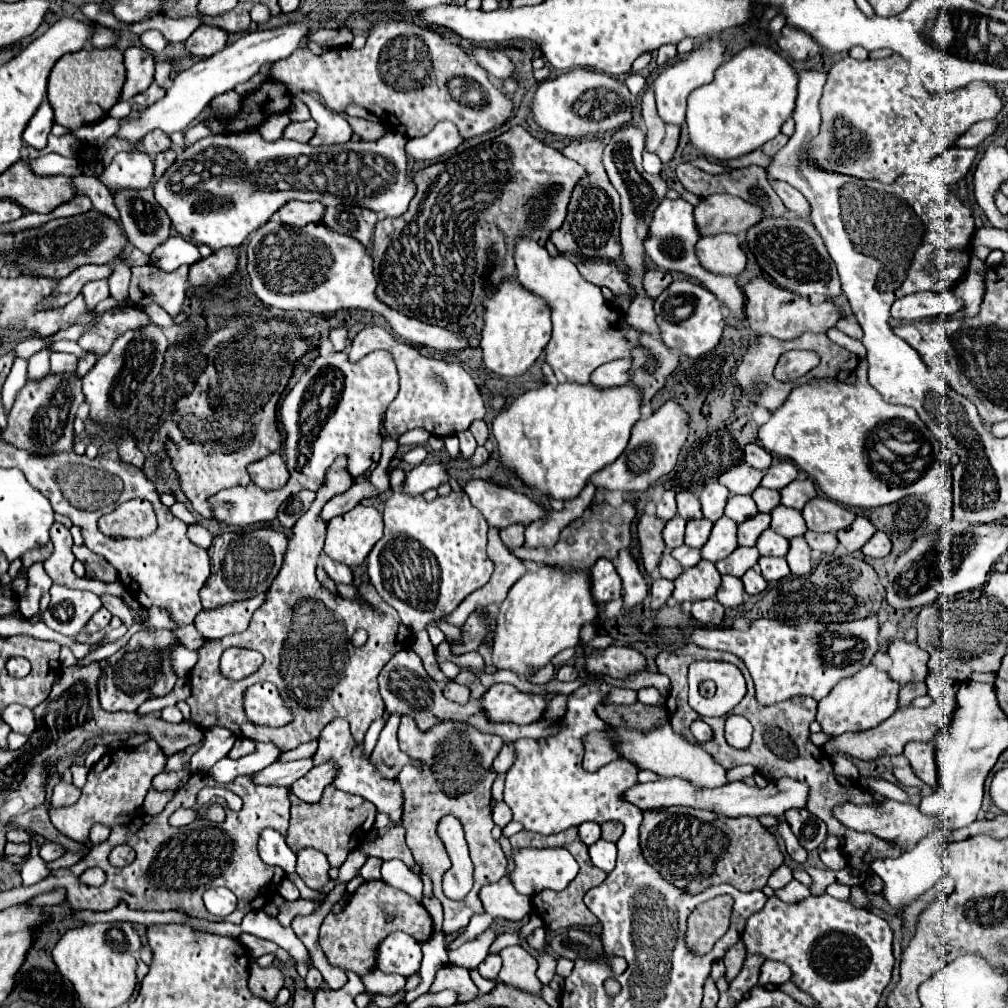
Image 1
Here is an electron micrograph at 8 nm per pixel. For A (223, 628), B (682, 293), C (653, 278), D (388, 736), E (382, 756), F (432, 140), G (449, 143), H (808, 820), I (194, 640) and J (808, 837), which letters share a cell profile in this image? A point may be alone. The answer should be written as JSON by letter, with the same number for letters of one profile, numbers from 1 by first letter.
{"A":1,"B":2,"C":3,"D":4,"E":4,"F":5,"G":5,"H":6,"I":7,"J":6}

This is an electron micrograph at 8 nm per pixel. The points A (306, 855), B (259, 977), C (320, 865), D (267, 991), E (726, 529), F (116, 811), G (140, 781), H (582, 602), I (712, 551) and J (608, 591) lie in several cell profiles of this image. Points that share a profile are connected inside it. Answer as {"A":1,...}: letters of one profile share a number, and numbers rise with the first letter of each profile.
{"A":1,"B":2,"C":1,"D":2,"E":3,"F":4,"G":4,"H":5,"I":3,"J":6}

